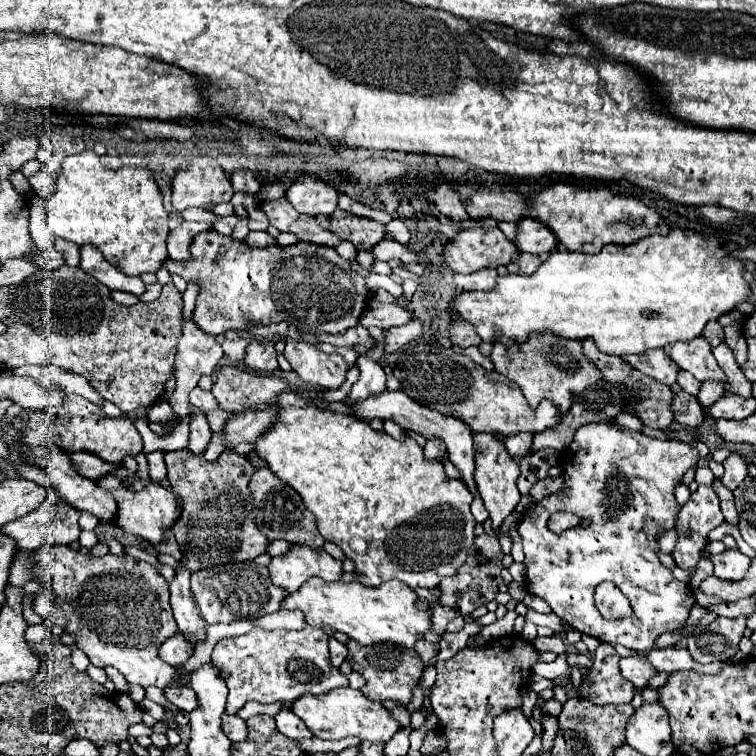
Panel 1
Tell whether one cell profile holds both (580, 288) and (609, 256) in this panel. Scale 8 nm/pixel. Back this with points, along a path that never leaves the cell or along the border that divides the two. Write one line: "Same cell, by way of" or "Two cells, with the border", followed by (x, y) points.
Same cell, by way of (593, 277)

